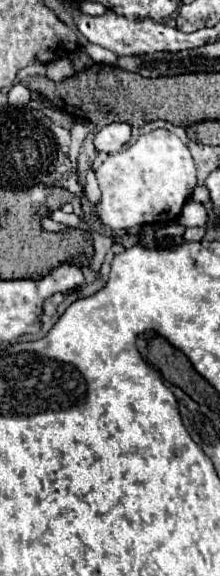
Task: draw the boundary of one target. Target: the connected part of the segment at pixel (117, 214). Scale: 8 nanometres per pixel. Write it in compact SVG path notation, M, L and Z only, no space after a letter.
M165 128L147 132L139 136L133 146L111 154L95 174L101 188L97 216L105 226L113 230L177 220L197 184L195 164L187 146Z

